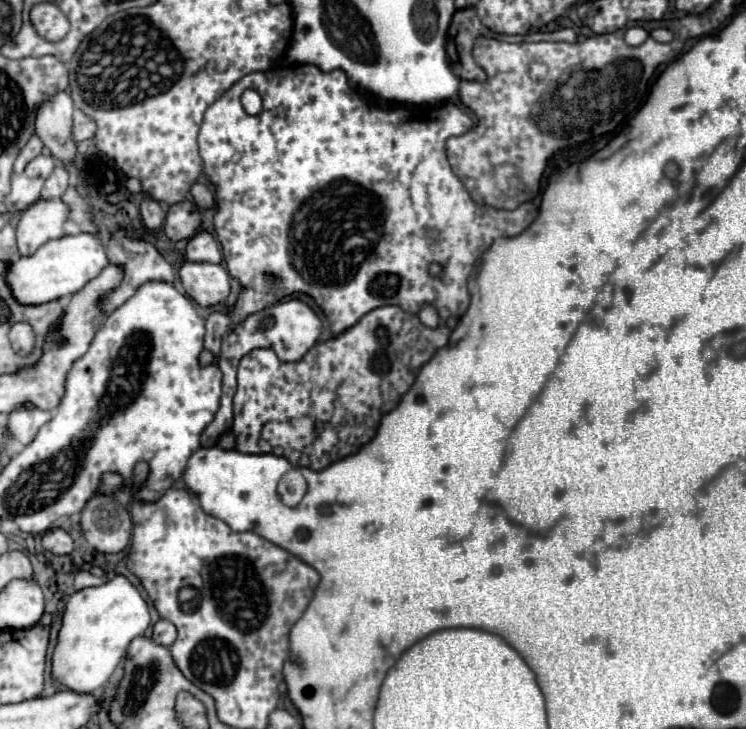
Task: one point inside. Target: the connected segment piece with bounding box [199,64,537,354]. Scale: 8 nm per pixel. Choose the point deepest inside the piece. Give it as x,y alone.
287,181

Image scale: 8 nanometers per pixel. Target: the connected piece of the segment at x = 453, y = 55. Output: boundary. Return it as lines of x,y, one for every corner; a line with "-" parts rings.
475,8
457,10
447,34
447,54
453,74
461,80
485,80
485,72
473,60
473,42
479,36
493,36
493,32
481,24

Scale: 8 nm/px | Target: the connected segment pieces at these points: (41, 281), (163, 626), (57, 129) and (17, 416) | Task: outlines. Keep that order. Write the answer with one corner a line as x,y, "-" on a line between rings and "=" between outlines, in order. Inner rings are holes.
99,234
63,236
59,240
49,240
33,256
25,256
25,258
19,258
15,264
9,264
5,272
5,282
9,284
19,304
25,304
25,306
45,304
61,296
71,296
79,292
107,264
109,260
105,256
105,246
=
159,620
155,626
153,626
153,640
157,644
163,644
163,646
171,646
177,638
177,628
175,624
171,624
169,620
=
55,92
47,96
37,108
35,132
51,150
51,156
61,162
75,158
75,142
71,140
73,100
69,92
=
27,402
9,414
7,428
9,428
11,436
17,438
21,444
29,444
35,438
37,430
49,420
51,420
51,412
39,410

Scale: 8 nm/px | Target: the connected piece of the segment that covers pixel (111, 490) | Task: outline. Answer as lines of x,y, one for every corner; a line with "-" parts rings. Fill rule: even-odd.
107,472
107,474
103,474
103,478
101,478
99,490
105,492
105,494
115,494
115,492
119,492
119,490
123,488
123,484
125,484
125,480
123,480
121,474
117,474
117,472

